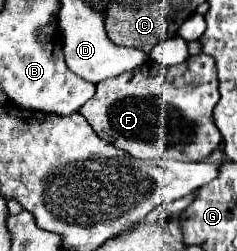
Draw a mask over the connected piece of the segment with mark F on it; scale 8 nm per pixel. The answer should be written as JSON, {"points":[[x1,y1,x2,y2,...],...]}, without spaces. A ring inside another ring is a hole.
{"points":[[197,54,189,56,183,64,171,68,149,60,143,66,137,66,135,70,99,82,95,96,79,108,79,114,91,124,99,138,129,152,133,158,173,158,181,162,199,162,207,158,221,142,221,134,213,122,213,106,217,100,219,92,215,78,215,60,207,54]]}

